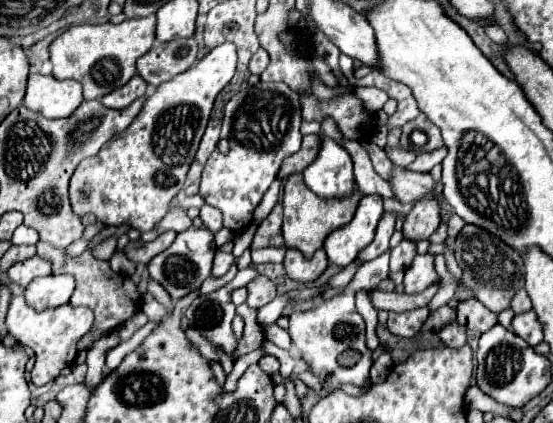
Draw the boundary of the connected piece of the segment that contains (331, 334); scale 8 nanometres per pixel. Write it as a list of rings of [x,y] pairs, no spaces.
[[[390,250],[378,258],[364,262],[352,281],[340,290],[340,294],[324,300],[320,306],[310,310],[296,310],[290,314],[290,336],[292,344],[300,350],[302,360],[308,362],[314,376],[320,378],[322,390],[328,394],[340,390],[342,384],[364,386],[370,378],[370,368],[374,364],[372,350],[366,346],[366,328],[362,316],[354,308],[354,294],[361,289],[374,290],[390,272]]]

